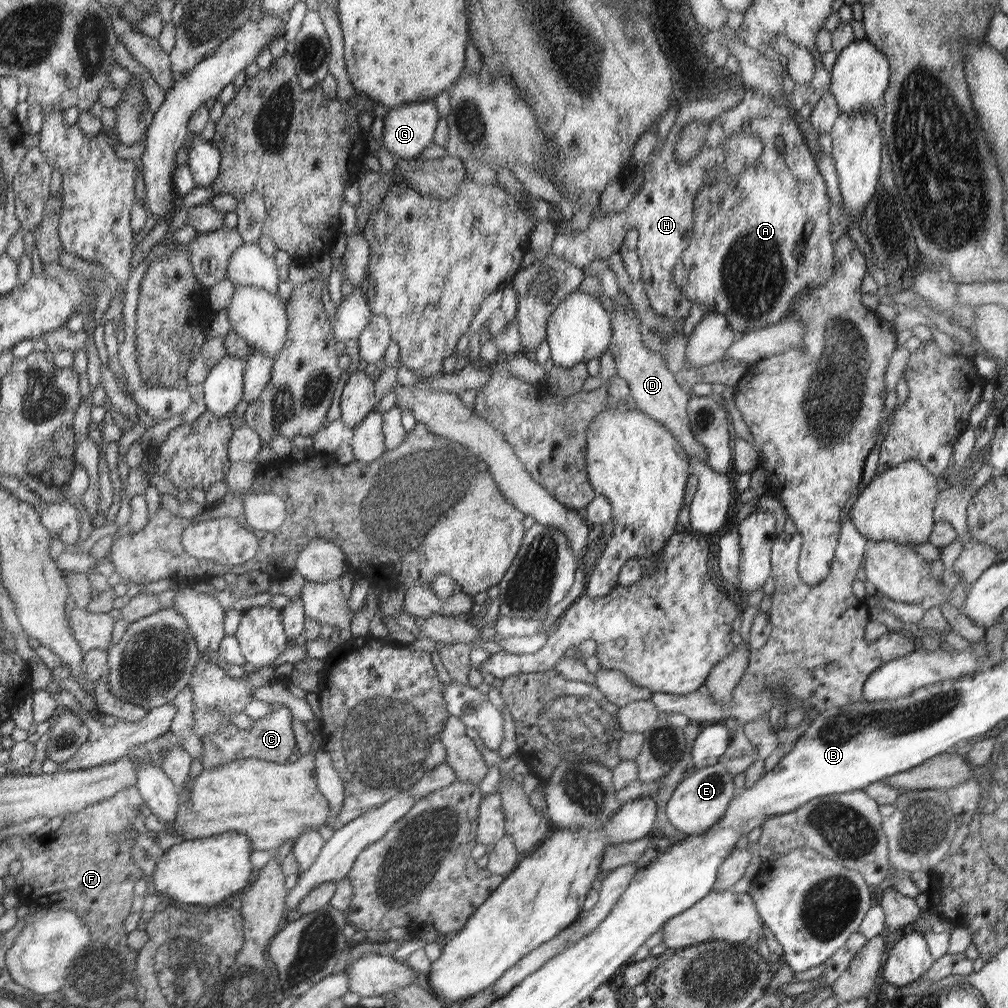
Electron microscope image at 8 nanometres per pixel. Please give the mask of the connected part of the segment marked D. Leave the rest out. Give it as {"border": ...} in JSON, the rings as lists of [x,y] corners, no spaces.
{"border":[[[615,302],[614,304],[613,311],[610,312],[613,323],[613,340],[610,342],[608,351],[616,362],[618,376],[628,383],[631,390],[630,397],[635,401],[638,409],[650,415],[650,418],[657,419],[662,426],[666,426],[672,431],[689,455],[690,461],[692,458],[699,458],[708,463],[709,450],[698,440],[689,425],[688,406],[693,395],[692,392],[684,390],[676,383],[674,373],[666,368],[660,353],[652,353],[644,346],[642,341],[644,330],[641,330],[644,327],[637,317],[637,312],[634,310],[627,315],[624,309],[617,307]]]}

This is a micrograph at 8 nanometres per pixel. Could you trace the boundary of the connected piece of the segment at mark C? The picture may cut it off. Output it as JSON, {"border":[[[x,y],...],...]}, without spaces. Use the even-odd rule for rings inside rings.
{"border":[[[279,703],[271,704],[271,712],[264,718],[253,720],[253,728],[239,730],[232,723],[220,725],[218,731],[207,733],[201,738],[202,755],[200,755],[203,770],[217,768],[242,759],[261,759],[266,762],[285,764],[292,750],[296,748],[292,722],[290,722],[290,709]]]}

